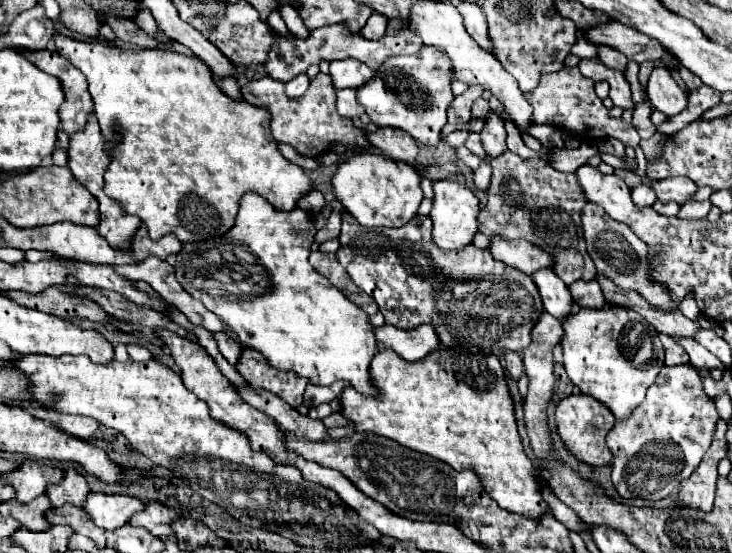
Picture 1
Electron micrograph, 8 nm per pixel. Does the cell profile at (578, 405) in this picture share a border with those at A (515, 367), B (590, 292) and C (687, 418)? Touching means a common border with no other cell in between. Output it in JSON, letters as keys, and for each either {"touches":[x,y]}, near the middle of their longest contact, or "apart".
{"A":"apart","B":"apart","C":{"touches":[606,442]}}

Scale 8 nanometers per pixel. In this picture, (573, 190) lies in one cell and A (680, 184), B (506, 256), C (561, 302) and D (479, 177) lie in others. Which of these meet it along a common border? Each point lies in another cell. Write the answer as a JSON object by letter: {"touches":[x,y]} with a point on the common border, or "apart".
{"A":"apart","B":{"touches":[528,241]},"C":{"touches":[558,276]},"D":{"touches":[491,174]}}

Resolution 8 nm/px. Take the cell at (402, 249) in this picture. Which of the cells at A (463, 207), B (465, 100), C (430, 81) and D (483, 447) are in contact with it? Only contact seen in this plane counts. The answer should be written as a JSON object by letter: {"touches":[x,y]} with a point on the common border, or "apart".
{"A":{"touches":[436,244]},"B":"apart","C":"apart","D":{"touches":[483,352]}}

